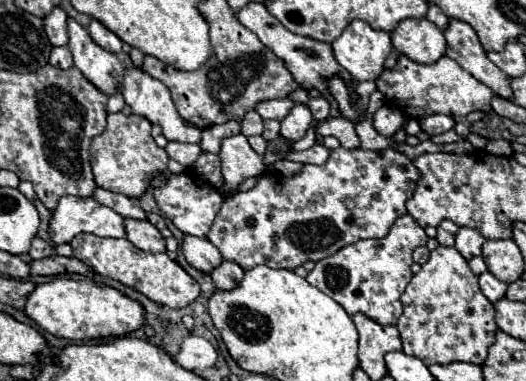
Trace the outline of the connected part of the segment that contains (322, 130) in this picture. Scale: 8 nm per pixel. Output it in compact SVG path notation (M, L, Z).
M329 118L317 130L321 136L335 136L343 148L359 148L359 138L355 134L355 124L347 122L347 118Z

